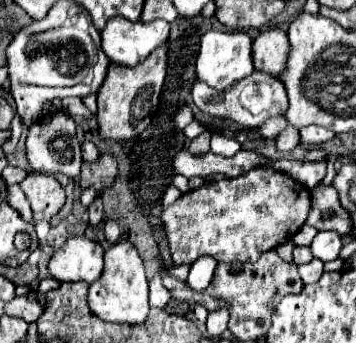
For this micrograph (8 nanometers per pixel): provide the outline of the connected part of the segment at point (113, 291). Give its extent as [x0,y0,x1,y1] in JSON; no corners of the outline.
[88,241,148,323]

